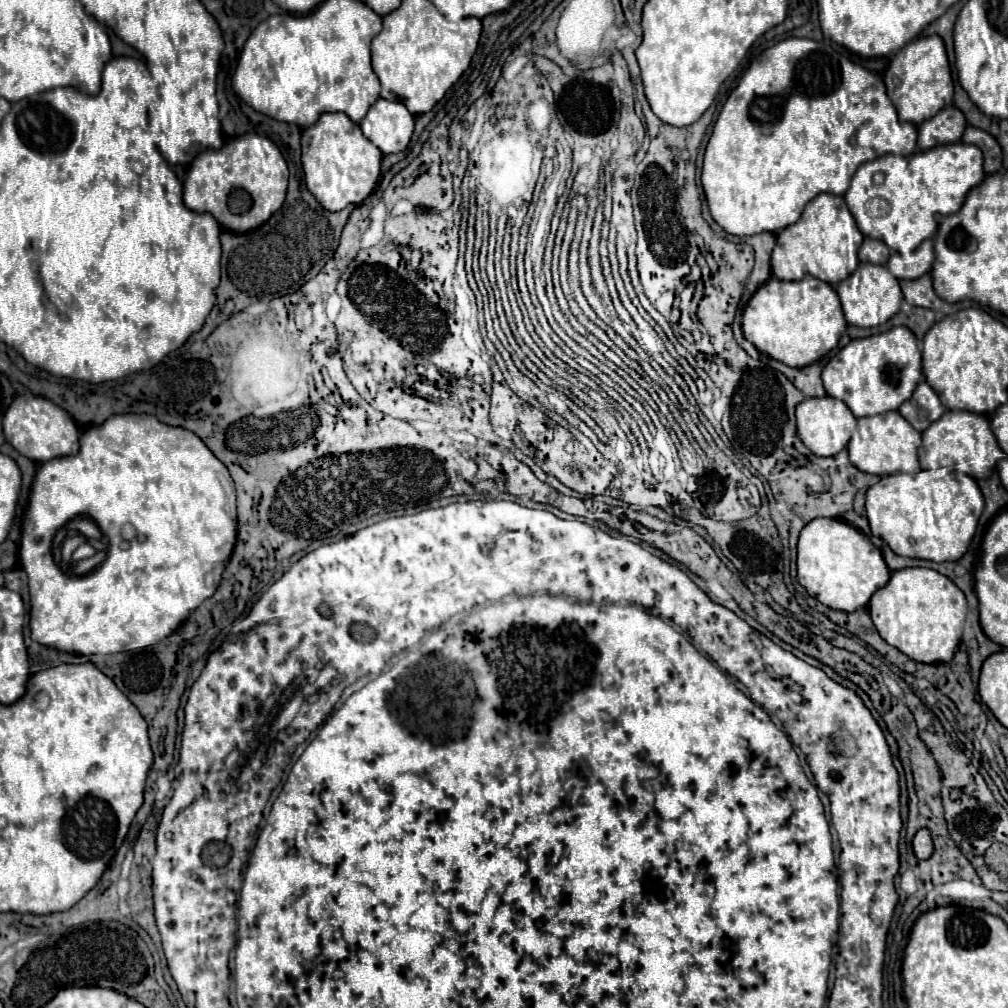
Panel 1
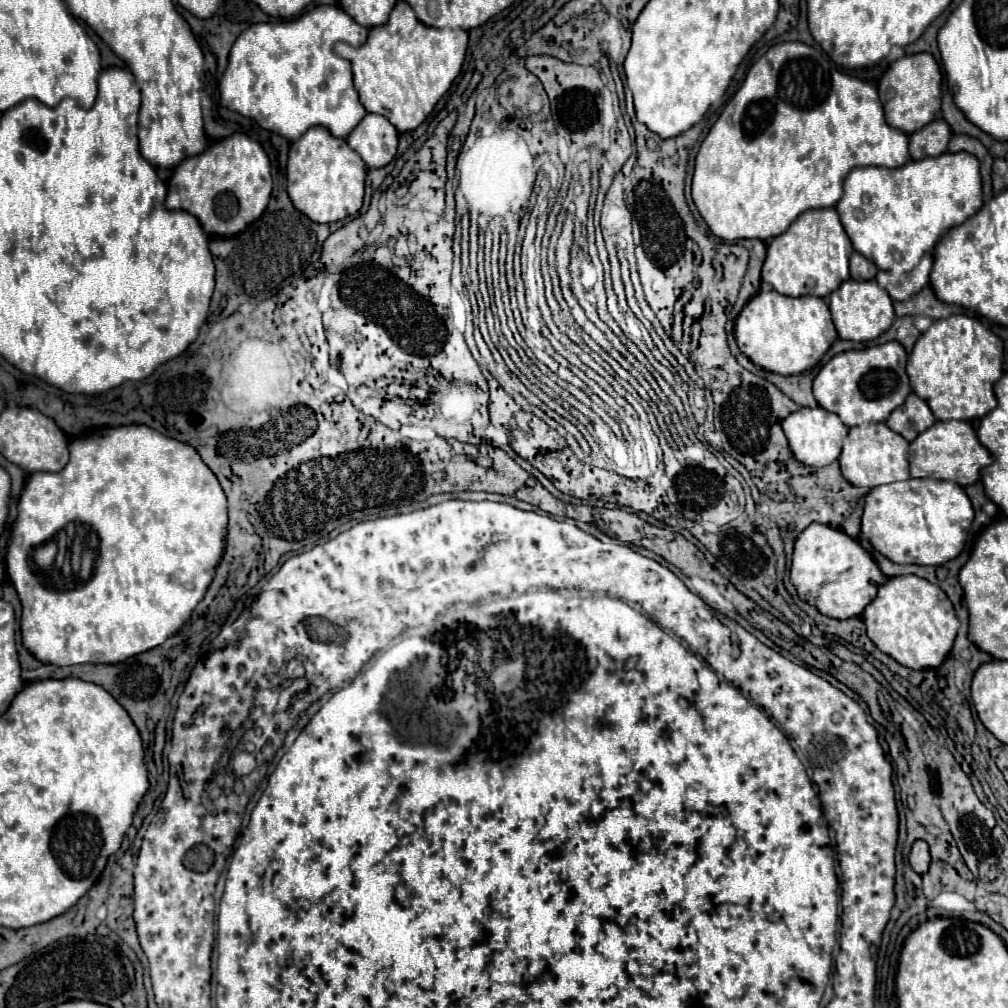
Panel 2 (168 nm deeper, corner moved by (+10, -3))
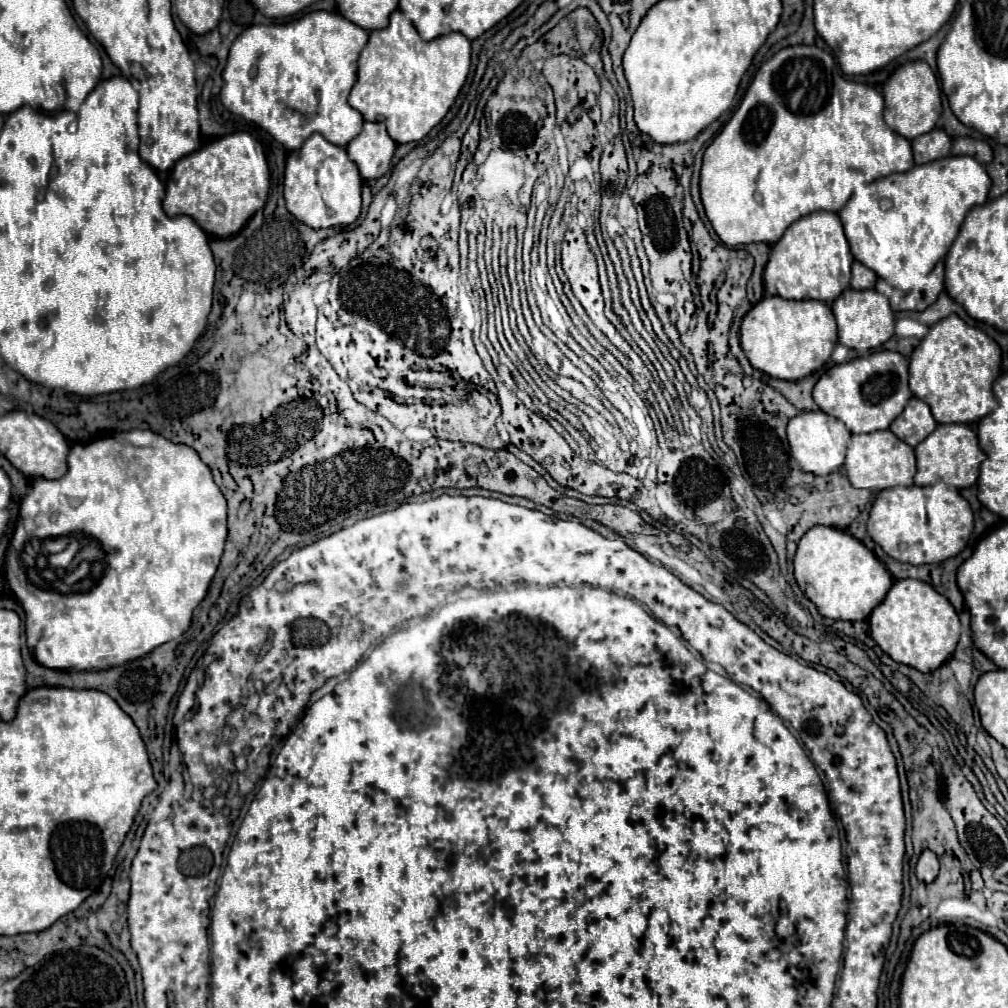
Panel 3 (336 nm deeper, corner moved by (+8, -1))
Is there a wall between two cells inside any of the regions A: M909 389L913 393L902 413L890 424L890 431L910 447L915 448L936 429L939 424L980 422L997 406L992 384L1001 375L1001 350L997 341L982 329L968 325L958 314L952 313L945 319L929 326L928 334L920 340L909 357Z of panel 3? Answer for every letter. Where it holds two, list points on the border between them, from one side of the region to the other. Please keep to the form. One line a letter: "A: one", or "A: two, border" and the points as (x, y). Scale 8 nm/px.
A: two, border (913, 396), (917, 396), (925, 403), (931, 415), (939, 423)

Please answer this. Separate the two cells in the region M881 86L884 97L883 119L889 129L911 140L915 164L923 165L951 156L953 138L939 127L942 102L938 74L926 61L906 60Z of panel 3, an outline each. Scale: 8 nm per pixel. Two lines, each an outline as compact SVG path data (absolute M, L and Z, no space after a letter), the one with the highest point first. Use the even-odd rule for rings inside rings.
M906 60L904 63L906 65L900 63L895 69L886 83L881 86L880 92L884 97L884 122L898 135L912 140L939 126L942 92L938 74L926 61Z
M937 127L911 140L915 164L923 165L951 156L953 138L945 129Z

